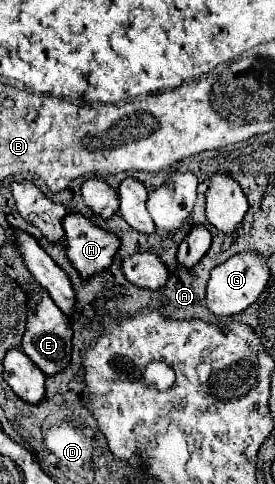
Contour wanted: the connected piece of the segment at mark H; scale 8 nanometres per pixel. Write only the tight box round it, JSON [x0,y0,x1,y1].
[63,214,119,276]

